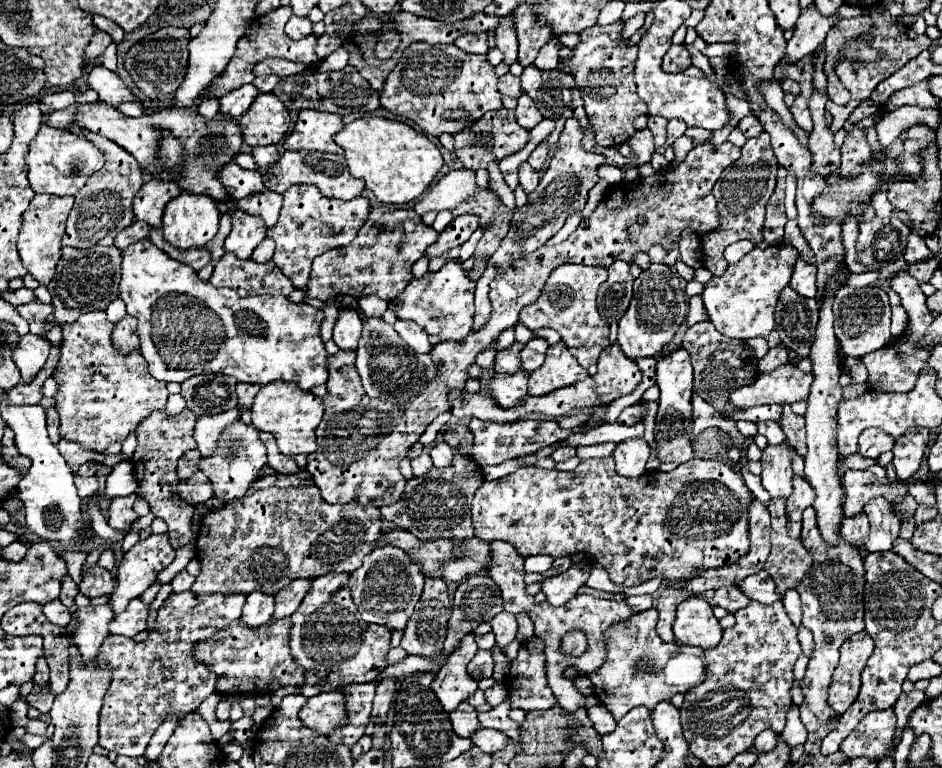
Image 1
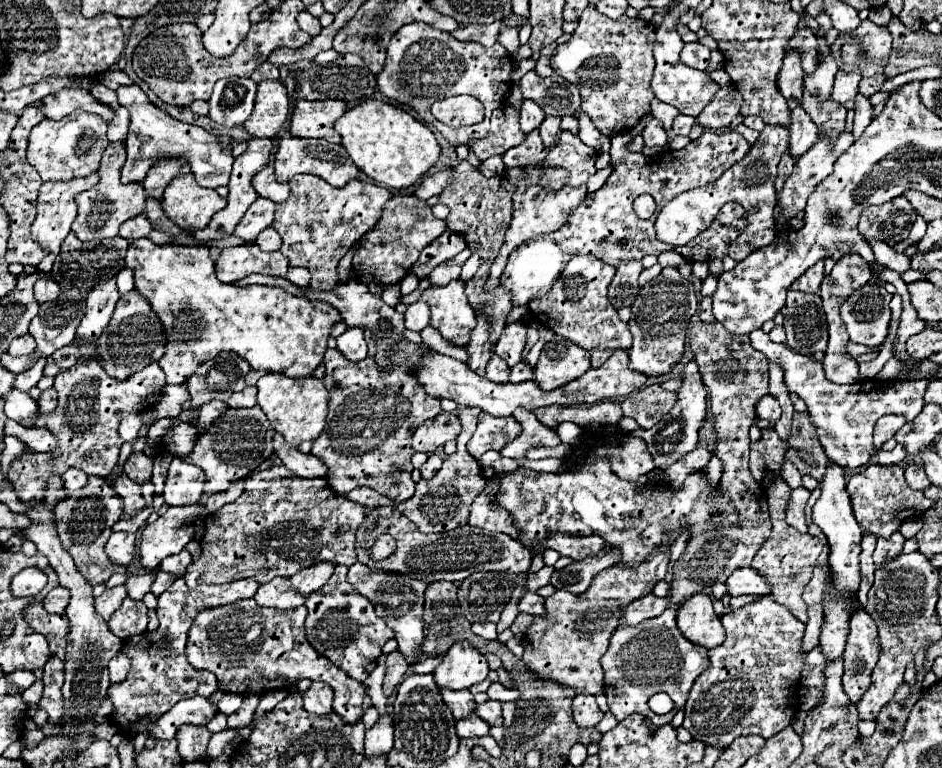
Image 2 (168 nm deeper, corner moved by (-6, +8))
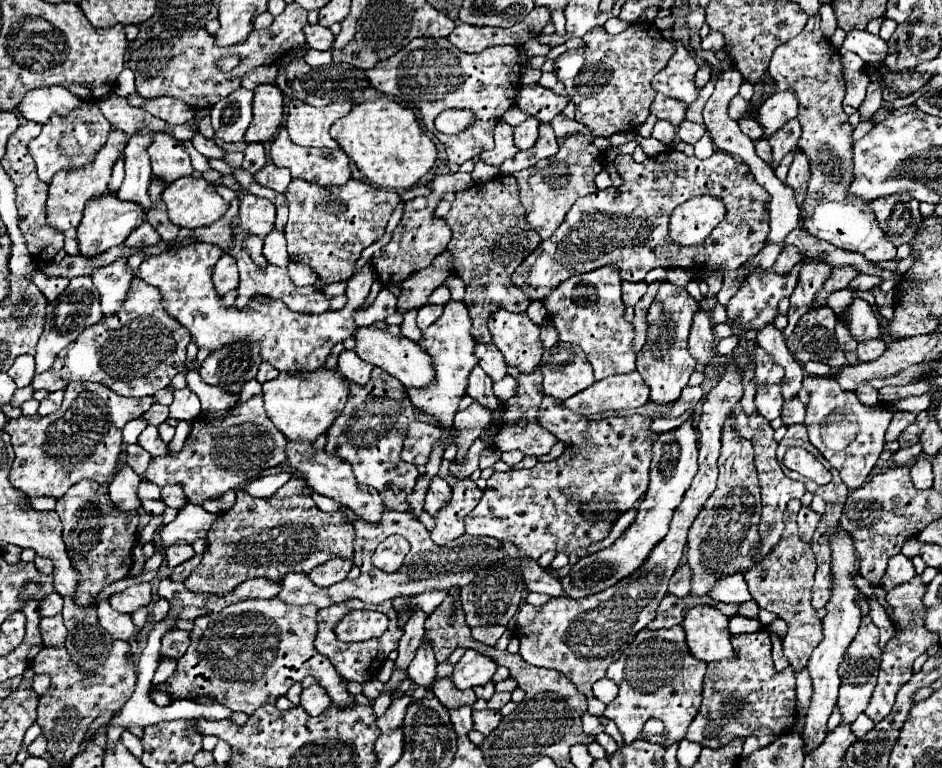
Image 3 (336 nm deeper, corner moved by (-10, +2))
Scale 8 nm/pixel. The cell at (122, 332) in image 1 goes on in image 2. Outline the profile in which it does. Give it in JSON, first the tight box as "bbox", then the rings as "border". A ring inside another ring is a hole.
{"bbox":[43,289,167,379],"border":[[[133,289],[119,299],[115,307],[115,315],[111,317],[107,329],[103,329],[99,343],[73,341],[69,347],[51,353],[45,361],[43,375],[55,377],[67,371],[69,367],[73,367],[73,361],[99,357],[107,375],[111,375],[113,379],[129,379],[135,371],[141,371],[143,367],[147,367],[147,363],[159,361],[165,353],[165,343],[167,343],[167,337],[163,331],[163,323],[159,323],[159,317],[151,311],[151,305],[147,303],[147,299],[143,299],[143,295]]]}

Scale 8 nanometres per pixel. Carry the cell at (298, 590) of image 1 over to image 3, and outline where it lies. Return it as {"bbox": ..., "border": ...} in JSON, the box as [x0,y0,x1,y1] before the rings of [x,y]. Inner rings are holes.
{"bbox":[307,559,353,587],"border":[[[331,559],[319,567],[315,567],[307,577],[319,585],[319,587],[331,587],[333,583],[339,583],[347,577],[349,569],[353,567],[353,561],[339,561],[339,559]]]}

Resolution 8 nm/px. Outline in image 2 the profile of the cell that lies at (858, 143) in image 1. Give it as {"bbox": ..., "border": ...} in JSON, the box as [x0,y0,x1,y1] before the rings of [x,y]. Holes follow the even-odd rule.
{"bbox":[853,95,873,139],"border":[[[857,95],[855,97],[855,123],[853,123],[853,137],[859,139],[865,127],[873,121],[873,105],[869,103],[869,97]]]}

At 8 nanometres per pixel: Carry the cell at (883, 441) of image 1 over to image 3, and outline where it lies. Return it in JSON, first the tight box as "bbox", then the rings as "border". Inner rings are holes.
{"bbox":[885,411,915,443],"border":[[[907,411],[895,413],[895,417],[893,417],[893,421],[891,421],[891,425],[889,425],[887,433],[885,433],[885,443],[895,441],[907,429],[907,425],[911,425],[913,421],[915,421],[915,413],[907,413]]]}

